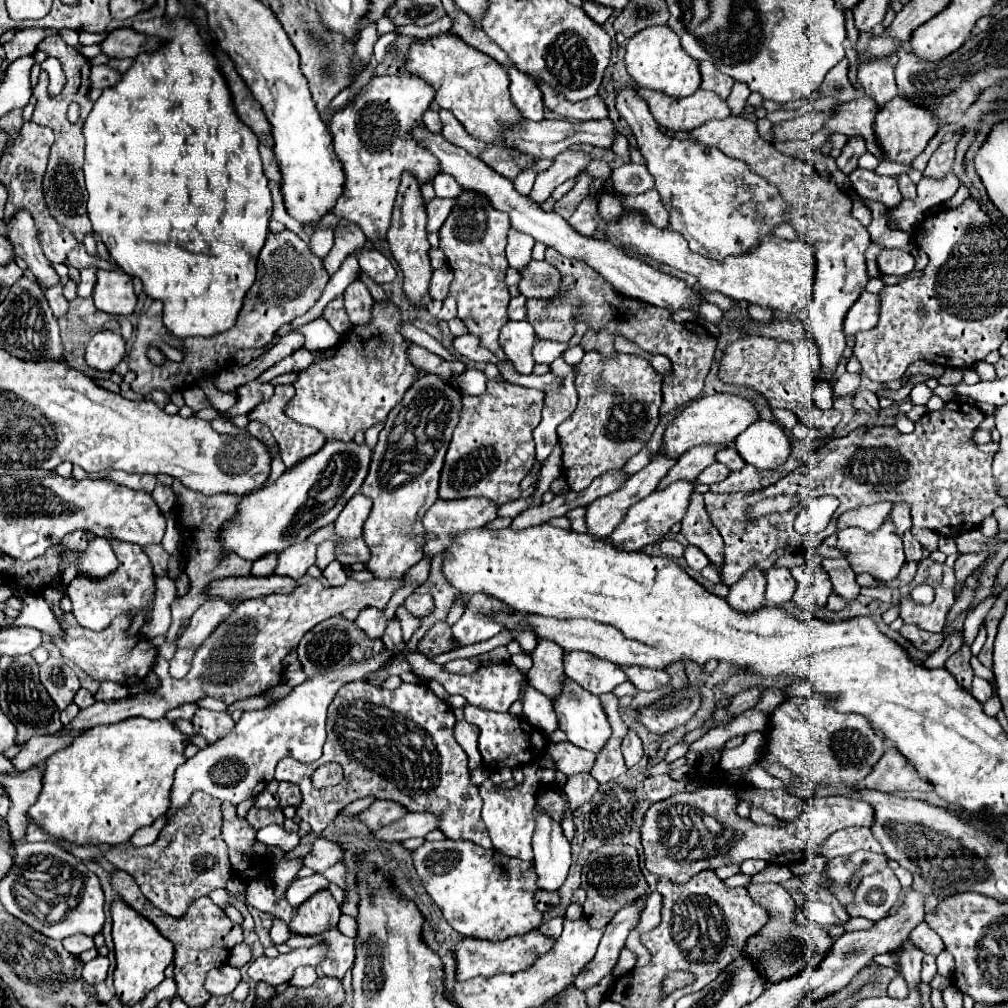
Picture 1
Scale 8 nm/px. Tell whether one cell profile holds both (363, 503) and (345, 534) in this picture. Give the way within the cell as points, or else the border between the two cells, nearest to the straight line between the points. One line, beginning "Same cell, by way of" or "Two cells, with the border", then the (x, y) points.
Same cell, by way of (349, 534)

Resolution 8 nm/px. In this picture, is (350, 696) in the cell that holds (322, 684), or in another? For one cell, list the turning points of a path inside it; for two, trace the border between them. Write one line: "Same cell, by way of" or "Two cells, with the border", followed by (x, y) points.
Two cells, with the border (301, 762), (312, 763), (319, 760), (320, 756), (322, 756), (323, 745), (327, 738), (327, 711), (338, 690), (345, 687), (346, 684), (368, 680)

